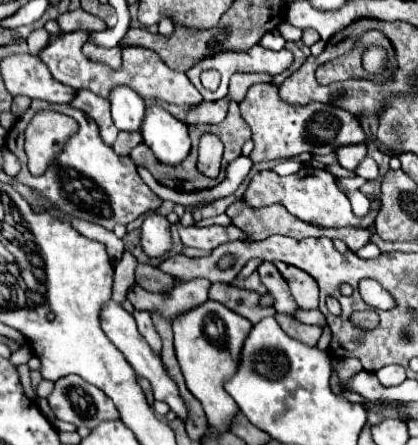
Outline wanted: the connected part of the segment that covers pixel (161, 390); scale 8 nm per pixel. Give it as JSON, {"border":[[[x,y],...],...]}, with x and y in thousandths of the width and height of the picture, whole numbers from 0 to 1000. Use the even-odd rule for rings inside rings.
{"border":[[[261,674],[256,688],[246,688],[246,697],[242,697],[242,737],[246,737],[246,746],[256,751],[256,760],[280,778],[280,787],[294,791],[294,800],[299,800],[304,813],[318,822],[318,831],[323,831],[333,845],[342,845],[342,849],[352,849],[352,854],[361,858],[366,881],[371,881],[371,899],[400,903],[400,908],[409,912],[409,921],[414,921],[433,944],[443,944],[443,939],[447,939],[447,917],[443,917],[443,908],[438,908],[438,899],[433,899],[433,890],[428,890],[428,876],[423,876],[419,858],[400,845],[400,836],[395,836],[395,827],[390,827],[390,818],[385,818],[385,804],[380,804],[376,796],[366,796],[366,787],[356,782],[356,773],[347,769],[347,760],[333,755],[333,742],[328,742],[328,733],[323,733],[323,715],[318,715],[289,683]]]}

